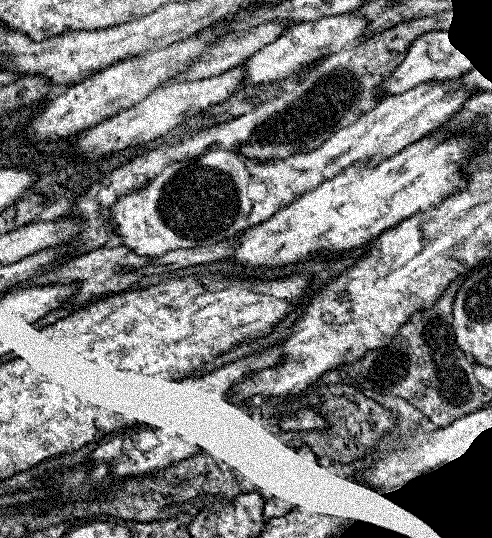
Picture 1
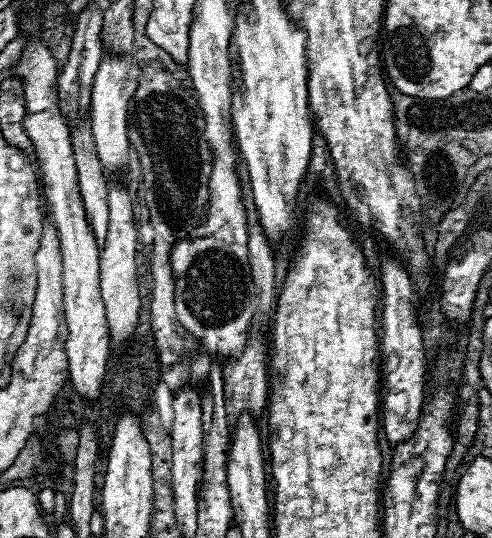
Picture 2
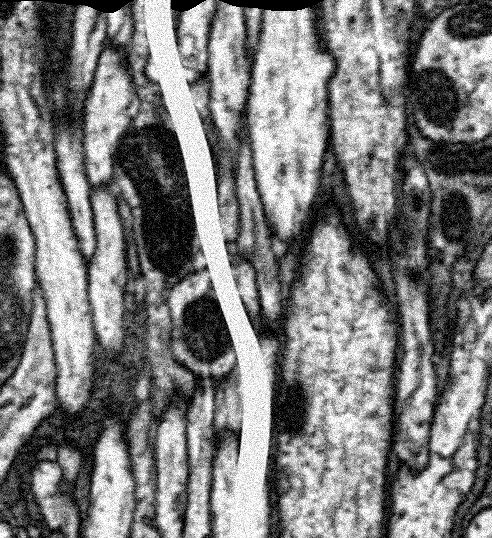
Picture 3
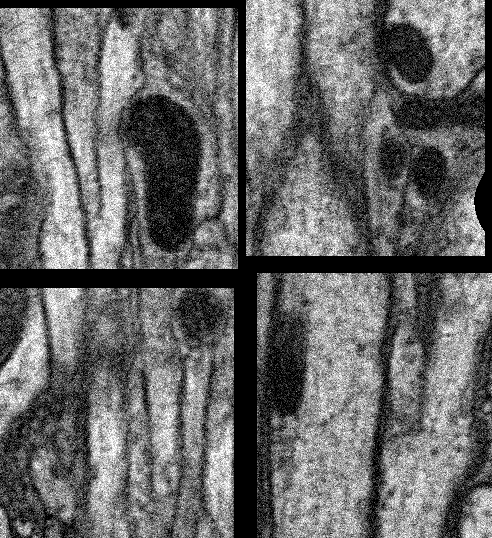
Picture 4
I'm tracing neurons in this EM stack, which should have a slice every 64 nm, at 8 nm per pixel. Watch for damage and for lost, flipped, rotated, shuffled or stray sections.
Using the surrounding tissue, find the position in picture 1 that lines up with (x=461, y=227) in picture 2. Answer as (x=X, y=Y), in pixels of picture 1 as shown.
(x=352, y=403)

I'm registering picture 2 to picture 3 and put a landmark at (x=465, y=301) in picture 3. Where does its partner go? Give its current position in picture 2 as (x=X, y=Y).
(x=447, y=254)

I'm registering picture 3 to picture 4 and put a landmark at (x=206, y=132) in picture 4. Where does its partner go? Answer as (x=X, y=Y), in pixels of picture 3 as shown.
(x=227, y=155)

